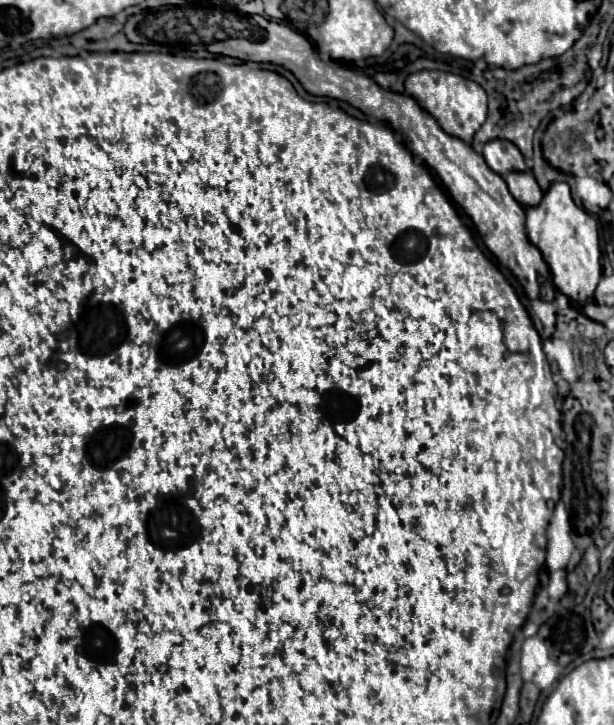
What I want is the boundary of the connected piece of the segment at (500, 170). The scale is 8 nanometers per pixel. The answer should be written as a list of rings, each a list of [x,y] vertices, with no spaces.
[[[487,142],[483,156],[487,166],[499,176],[507,176],[509,172],[525,172],[525,160],[517,146],[511,146],[511,142]]]

